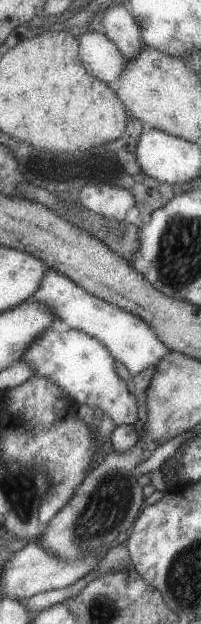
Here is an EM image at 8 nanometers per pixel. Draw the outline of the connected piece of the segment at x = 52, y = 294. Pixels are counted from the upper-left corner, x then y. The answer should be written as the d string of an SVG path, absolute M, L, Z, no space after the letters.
M49 270L43 276L41 285L29 300L49 307L55 318L59 318L70 329L80 330L95 337L110 352L114 360L126 366L131 374L137 374L145 367L155 367L157 361L160 361L161 357L165 357L169 352L144 320L89 294L78 283L74 283L70 278L57 271Z

